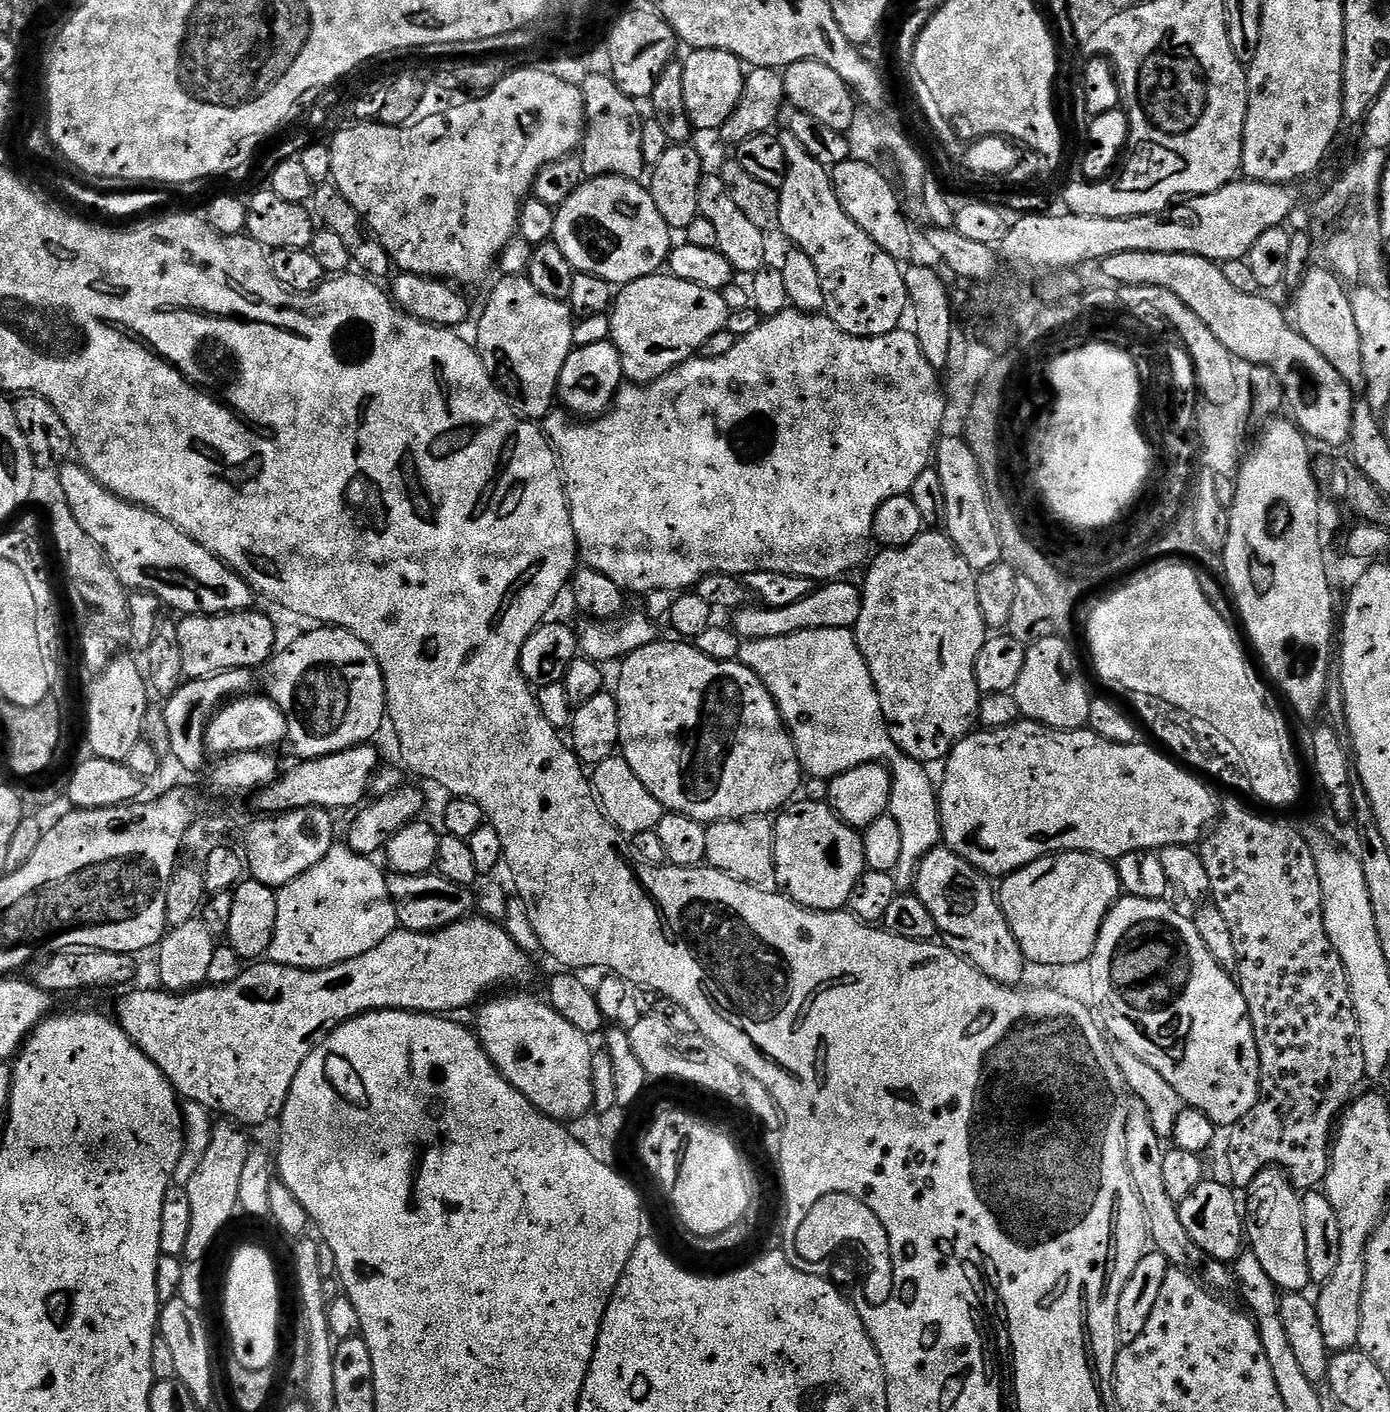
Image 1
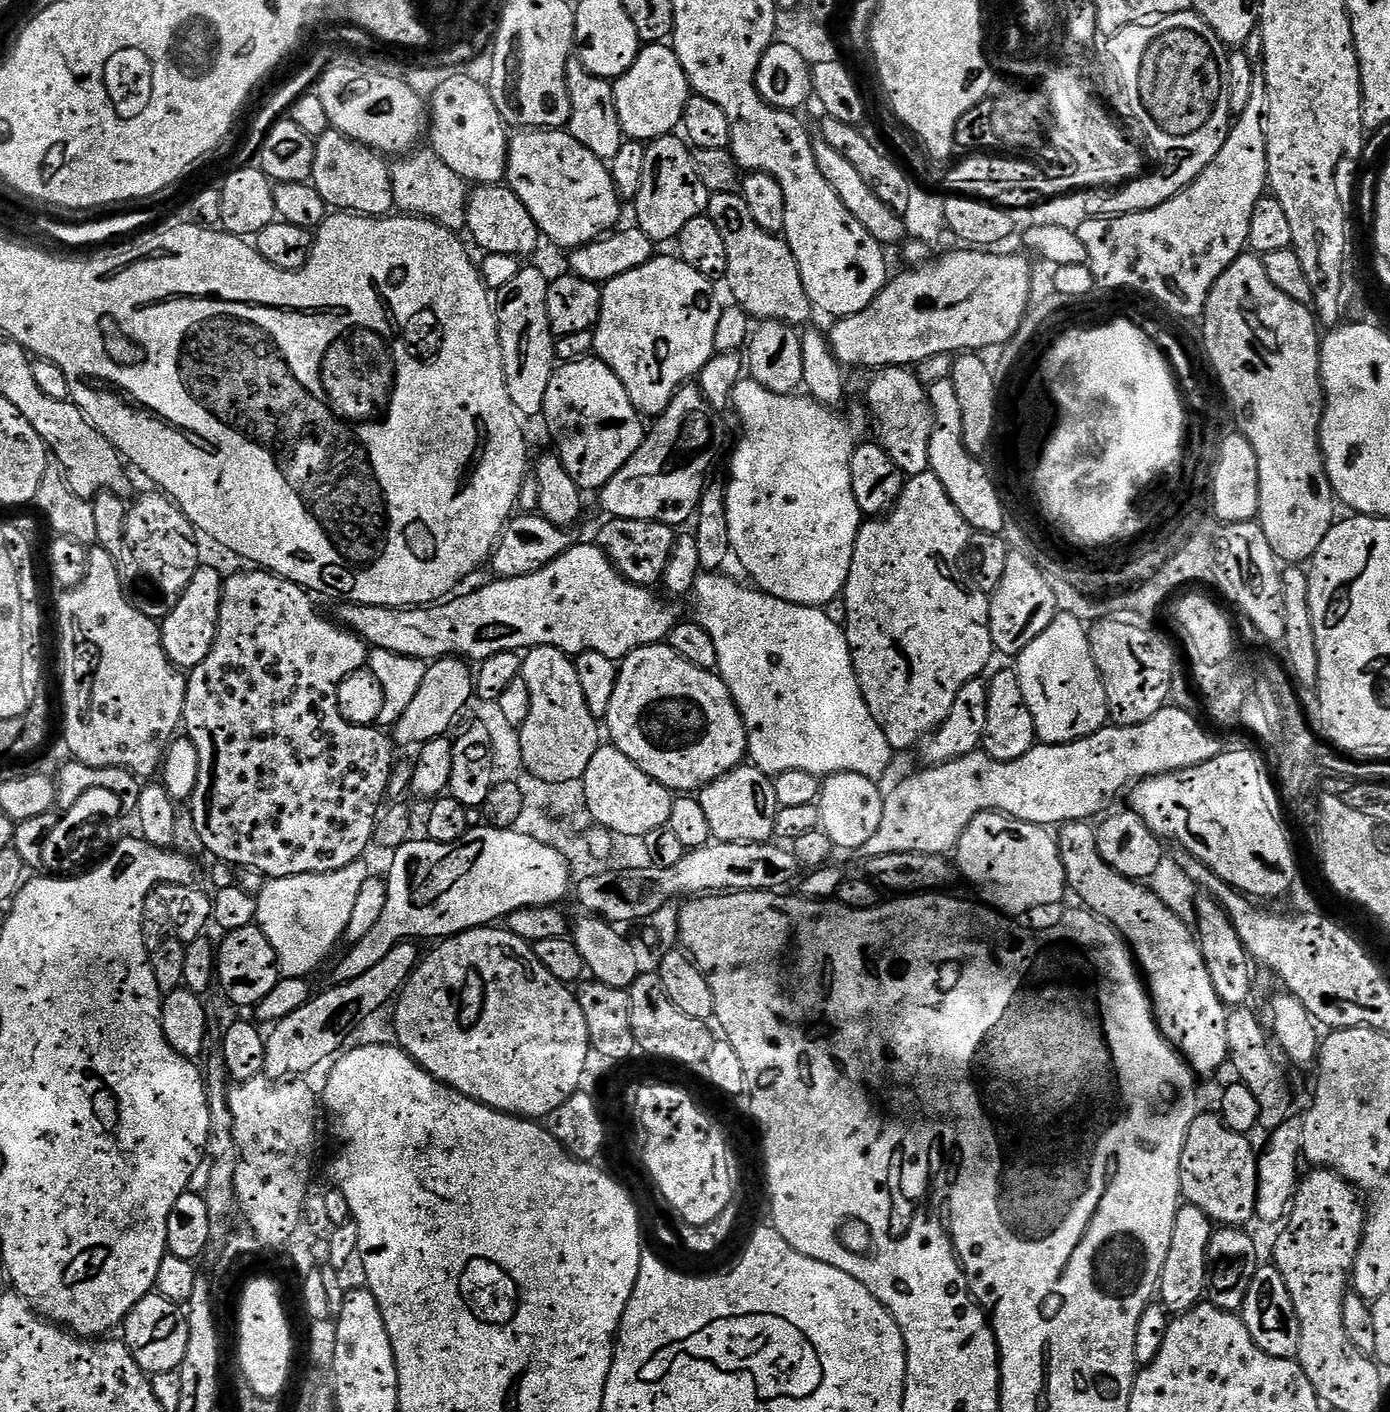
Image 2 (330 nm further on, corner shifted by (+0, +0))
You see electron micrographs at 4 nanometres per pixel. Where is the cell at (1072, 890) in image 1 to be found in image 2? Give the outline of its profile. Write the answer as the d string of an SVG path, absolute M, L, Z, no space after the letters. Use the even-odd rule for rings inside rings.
M982 812L960 835L954 849L955 867L995 911L1008 918L1020 918L1023 912L1058 903L1068 888L1060 845L1057 837L1048 832L1043 824L1019 820L1004 812Z

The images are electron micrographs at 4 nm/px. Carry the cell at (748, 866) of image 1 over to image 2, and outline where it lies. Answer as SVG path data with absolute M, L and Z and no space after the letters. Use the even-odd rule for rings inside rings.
M745 762L739 768L722 774L717 780L701 788L698 799L706 819L710 821L713 841L762 844L773 839L778 805L774 798L772 777L751 763Z

